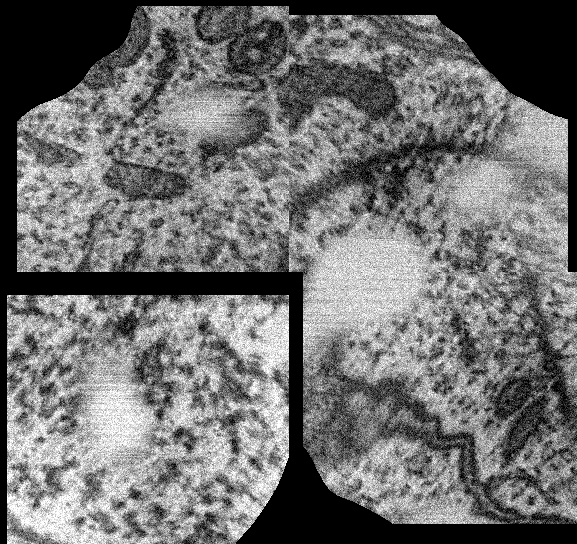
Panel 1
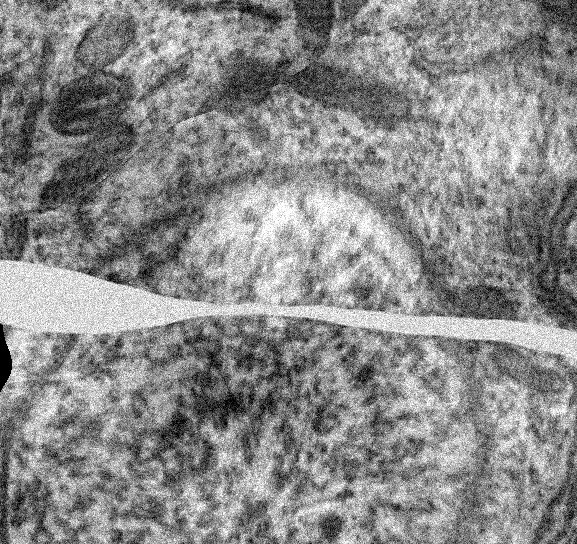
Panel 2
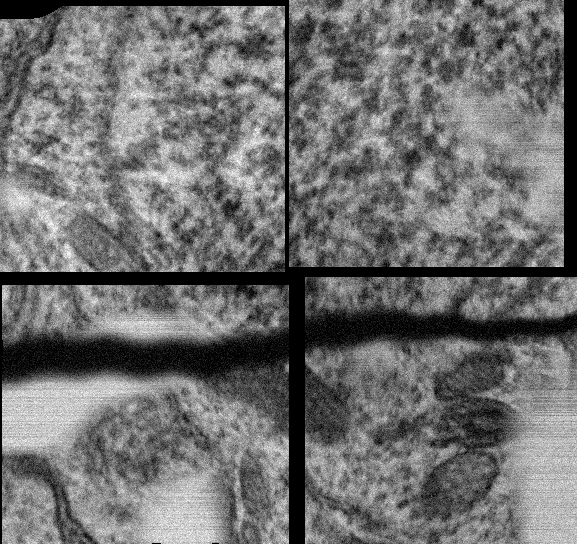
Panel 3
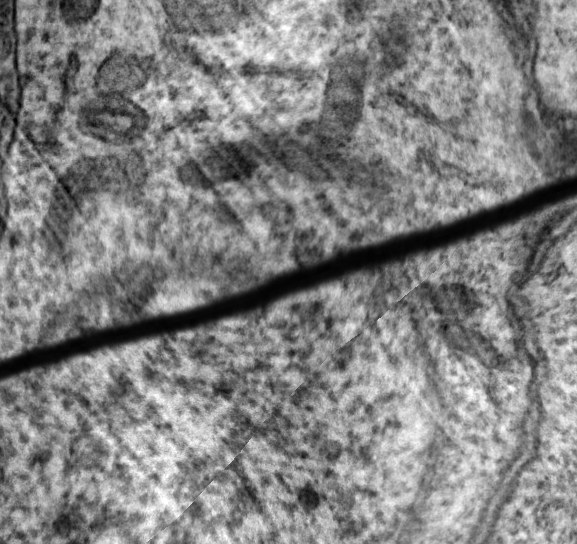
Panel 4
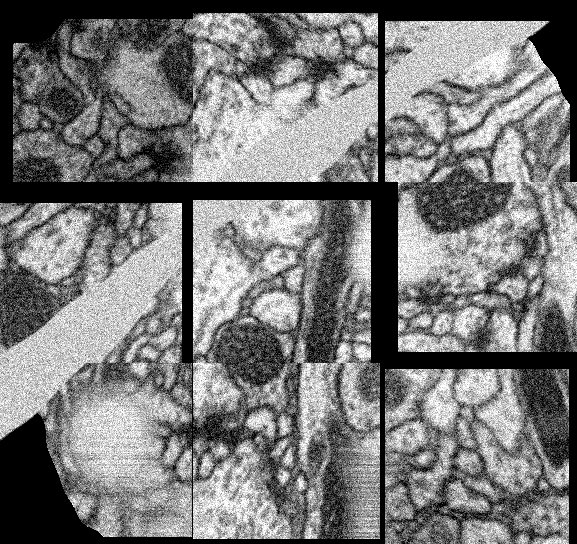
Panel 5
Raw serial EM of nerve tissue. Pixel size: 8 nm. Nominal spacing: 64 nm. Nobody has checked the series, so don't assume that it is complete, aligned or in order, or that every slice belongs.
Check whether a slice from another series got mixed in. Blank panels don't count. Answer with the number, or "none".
5

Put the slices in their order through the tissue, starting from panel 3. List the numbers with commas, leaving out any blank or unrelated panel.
3, 2, 4, 1

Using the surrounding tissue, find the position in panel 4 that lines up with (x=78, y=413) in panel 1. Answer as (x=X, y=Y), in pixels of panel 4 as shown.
(x=324, y=390)

